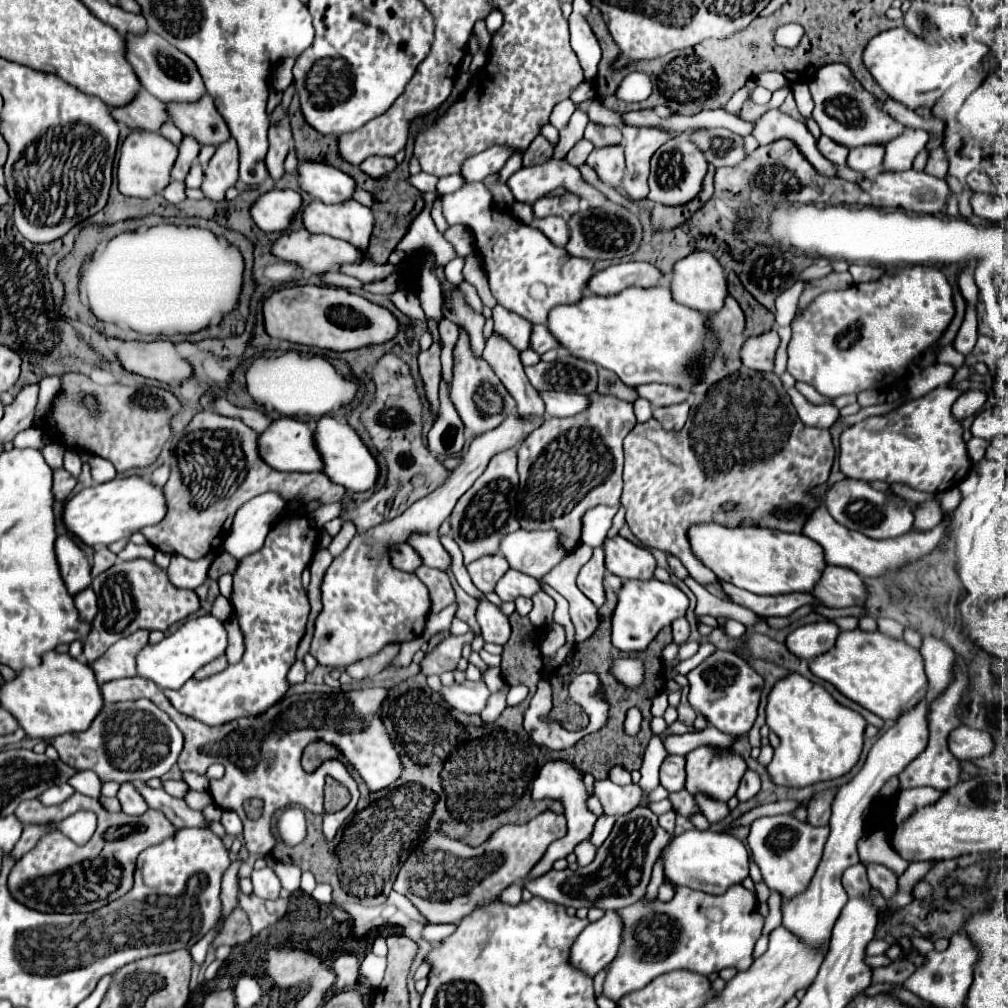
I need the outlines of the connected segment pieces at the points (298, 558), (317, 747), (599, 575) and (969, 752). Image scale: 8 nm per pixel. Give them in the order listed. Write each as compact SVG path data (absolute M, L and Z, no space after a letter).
M286 515L266 537L262 551L242 559L234 573L232 605L244 635L244 657L210 679L190 679L180 689L166 689L166 697L180 711L206 725L224 725L232 719L256 715L280 701L288 691L286 673L294 663L298 643L310 613L302 587L302 571L310 565L318 543L318 531L306 515Z
M314 741L304 749L302 767L306 771L314 771L324 759L330 759L330 757L336 757L336 759L342 759L342 761L346 759L342 755L342 751L338 751L338 747L334 747L330 743L324 743L324 741Z
M596 547L592 559L582 567L578 575L578 587L594 603L594 607L602 607L604 603L604 585L602 585L604 573L606 573L604 551L602 547Z
M962 725L950 733L948 747L960 761L972 761L990 755L996 749L996 739L988 731Z

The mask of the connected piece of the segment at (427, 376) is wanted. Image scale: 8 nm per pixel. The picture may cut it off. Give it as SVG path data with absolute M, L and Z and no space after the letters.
M428 319L428 329L432 333L432 345L428 351L422 351L418 357L420 363L420 377L424 381L426 397L434 411L438 411L438 383L440 383L440 333L438 321Z

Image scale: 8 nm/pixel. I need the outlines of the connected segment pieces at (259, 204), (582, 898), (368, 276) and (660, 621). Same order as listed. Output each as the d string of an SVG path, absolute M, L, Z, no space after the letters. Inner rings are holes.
M268 191L252 205L250 215L254 223L266 233L284 233L292 229L294 217L302 209L302 195L298 191Z
M638 807L616 819L612 833L602 843L596 859L576 871L548 871L546 875L526 881L526 889L546 901L564 907L600 907L600 909L622 909L638 903L646 895L646 887L652 875L652 865L658 859L662 847L670 841L670 835L658 825L658 815L648 807Z
M364 261L364 263L352 265L352 267L342 267L340 271L346 273L346 275L352 275L356 279L362 279L362 281L372 281L372 279L380 281L380 279L384 279L384 277L388 277L392 273L390 267L378 267L372 261Z
M628 579L618 591L618 603L612 613L612 645L624 653L644 651L656 633L670 625L674 619L684 617L688 607L688 597L672 583L662 583L658 579Z

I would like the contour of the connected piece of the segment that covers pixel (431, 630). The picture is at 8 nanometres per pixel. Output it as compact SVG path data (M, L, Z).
M454 603L454 605L450 605L448 609L442 609L440 613L430 613L428 615L428 623L426 623L426 631L424 631L424 639L428 641L434 633L438 633L438 631L448 631L450 629L450 621L454 619L454 613L456 613L456 609L458 609L458 605Z

